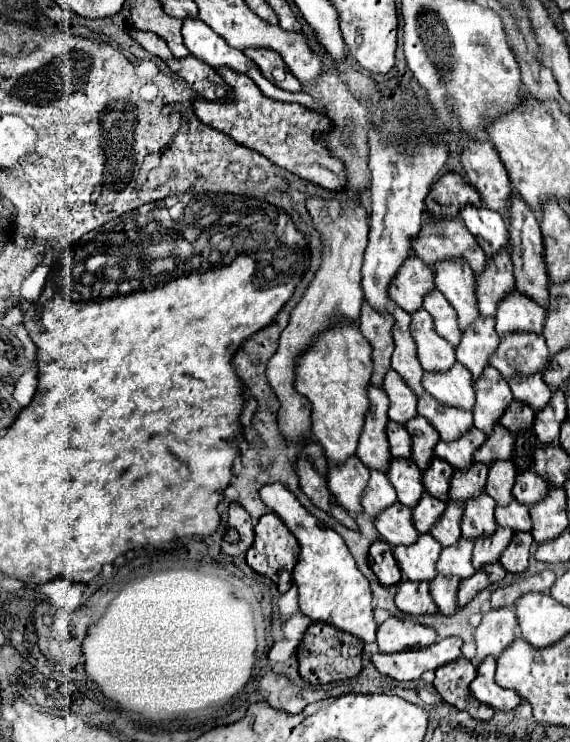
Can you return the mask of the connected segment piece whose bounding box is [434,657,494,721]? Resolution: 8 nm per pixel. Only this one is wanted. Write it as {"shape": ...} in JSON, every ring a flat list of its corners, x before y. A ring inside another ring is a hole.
{"shape":[[462,657,436,669,434,687,442,695,442,699,454,705,456,709,470,713,478,721,488,721,494,715,494,709,474,699,468,689,468,683,474,677,476,677,476,667]]}

